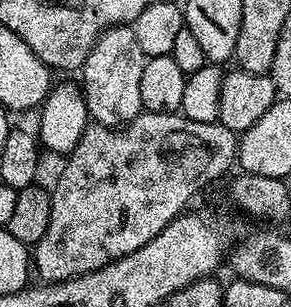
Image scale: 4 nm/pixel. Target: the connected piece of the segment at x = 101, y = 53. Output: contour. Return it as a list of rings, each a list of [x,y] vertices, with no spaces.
[[[111,27],[100,34],[82,70],[82,86],[88,116],[97,125],[123,127],[141,113],[142,67],[146,58],[131,27]]]

